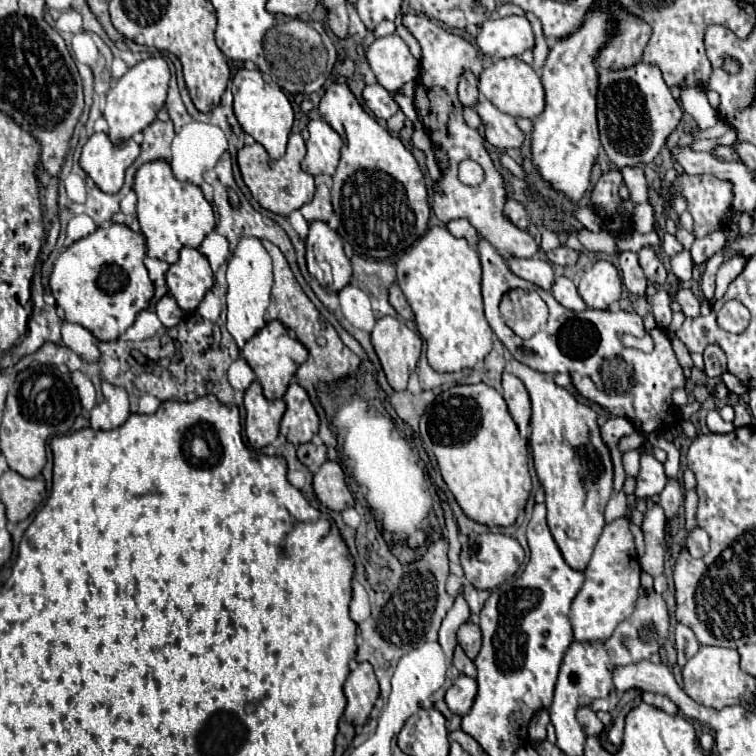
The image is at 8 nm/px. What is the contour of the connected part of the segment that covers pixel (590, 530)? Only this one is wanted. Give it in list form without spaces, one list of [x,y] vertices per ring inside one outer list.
[[[515,359],[509,361],[509,367],[511,373],[523,381],[533,403],[529,445],[533,467],[545,489],[551,535],[565,561],[577,571],[585,571],[605,525],[605,505],[613,493],[613,463],[609,449],[601,439],[597,413],[589,405],[577,401],[567,389],[559,387],[553,377],[547,377]]]

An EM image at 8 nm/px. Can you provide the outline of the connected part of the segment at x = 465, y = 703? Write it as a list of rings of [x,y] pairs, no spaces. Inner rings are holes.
[[[459,675],[455,679],[455,683],[447,689],[445,693],[445,703],[449,705],[451,713],[457,713],[457,715],[465,715],[473,701],[475,701],[475,695],[477,695],[477,683],[473,677],[467,677],[467,675]]]

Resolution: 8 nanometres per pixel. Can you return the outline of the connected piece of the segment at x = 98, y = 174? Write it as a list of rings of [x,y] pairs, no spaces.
[[[93,133],[89,137],[89,141],[83,145],[83,151],[81,151],[81,157],[79,157],[79,165],[95,181],[95,185],[101,191],[117,193],[123,187],[125,169],[137,159],[137,155],[139,155],[139,145],[133,139],[125,141],[125,145],[115,145],[115,143],[111,143],[111,139],[105,133]]]

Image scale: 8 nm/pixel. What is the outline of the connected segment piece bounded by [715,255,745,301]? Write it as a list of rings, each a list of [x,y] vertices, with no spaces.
[[[737,255],[737,257],[727,259],[727,261],[719,267],[719,271],[717,271],[717,291],[715,291],[715,299],[717,299],[717,301],[725,295],[729,283],[739,275],[739,271],[743,269],[743,265],[745,265],[745,257]]]

